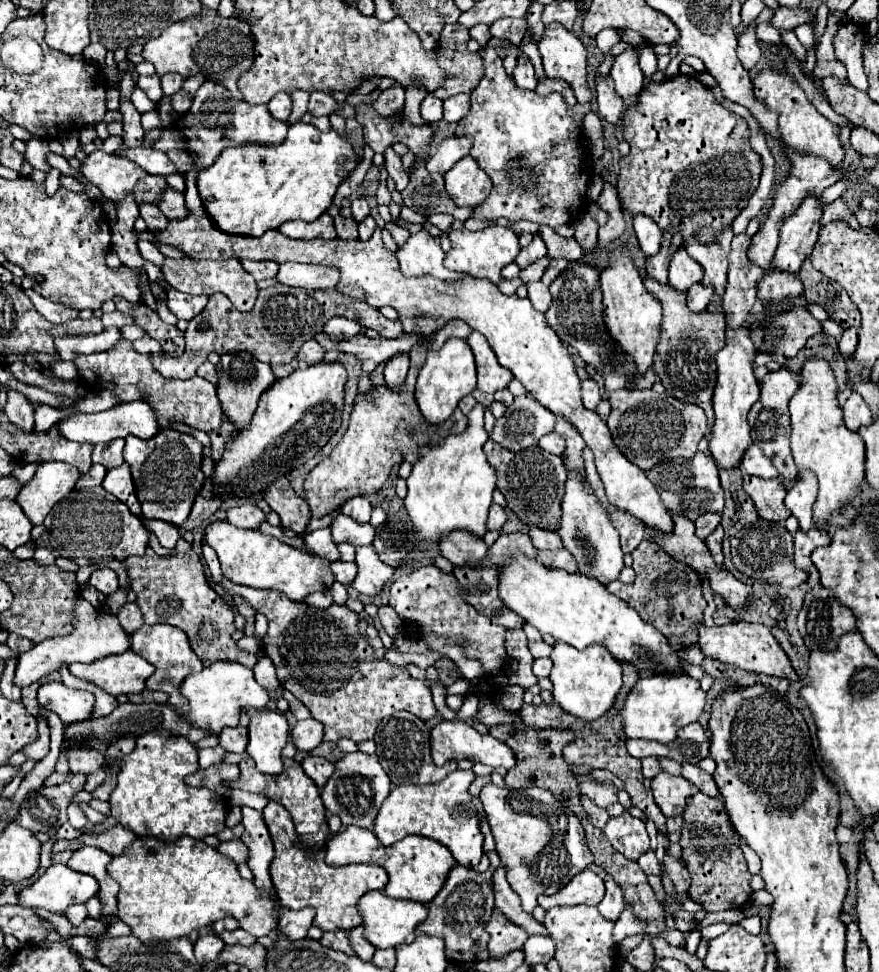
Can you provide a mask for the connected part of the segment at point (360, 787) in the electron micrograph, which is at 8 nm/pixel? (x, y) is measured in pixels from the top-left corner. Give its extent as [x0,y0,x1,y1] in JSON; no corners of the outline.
[321,751,391,829]

